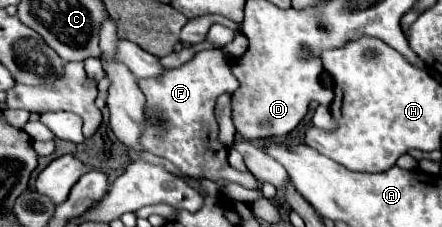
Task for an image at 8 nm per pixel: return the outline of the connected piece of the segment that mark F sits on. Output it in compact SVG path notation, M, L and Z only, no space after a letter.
M202 50L184 66L174 68L174 70L166 70L166 74L162 78L146 78L146 80L138 80L138 82L140 82L140 90L146 96L146 130L140 138L142 150L170 160L184 176L208 178L208 180L214 180L214 182L228 180L228 182L238 182L246 188L258 190L260 184L252 182L250 174L242 174L228 164L228 160L226 160L228 158L228 146L224 146L218 138L218 122L214 118L216 98L222 92L232 92L240 86L236 76L232 74L230 62L228 62L228 58L224 56L222 50Z

